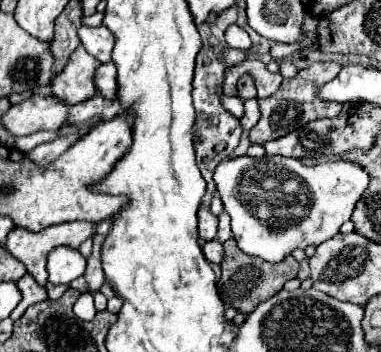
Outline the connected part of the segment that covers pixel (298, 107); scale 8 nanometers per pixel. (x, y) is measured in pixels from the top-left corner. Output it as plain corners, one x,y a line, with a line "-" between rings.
314,63
314,65
306,67
306,69
302,69
294,79
282,81
280,89
274,95
270,95
268,99
258,99
258,103
260,103
260,121
250,129
250,141
262,145
266,141
284,137
284,135
292,133
294,129
304,127
312,119
334,117
340,111
340,103
322,101
318,97
318,89
324,83
332,81
338,73
340,73
338,63

